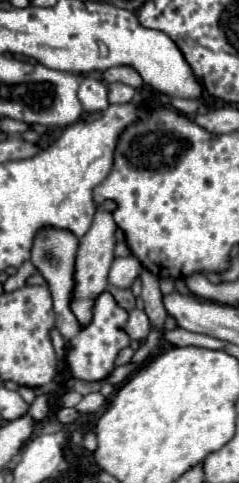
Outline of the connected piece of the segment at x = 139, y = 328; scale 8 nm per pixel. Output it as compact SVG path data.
M131 310L129 320L123 328L131 340L145 340L149 334L149 320L143 310Z

